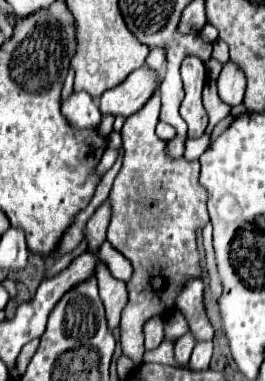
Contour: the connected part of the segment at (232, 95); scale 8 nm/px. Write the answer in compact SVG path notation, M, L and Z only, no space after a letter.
M226 63L226 67L222 69L222 73L218 77L220 99L232 107L240 105L242 97L244 97L244 89L246 89L246 77L242 75L242 71L238 71L238 67L234 67L234 63Z

